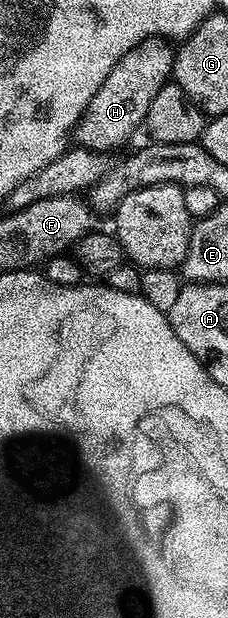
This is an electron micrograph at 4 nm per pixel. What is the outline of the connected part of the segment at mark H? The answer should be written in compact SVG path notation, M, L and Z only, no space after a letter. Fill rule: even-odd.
M164 36L144 38L114 68L110 68L110 76L102 80L102 88L94 92L90 104L85 108L74 131L77 143L93 149L105 149L127 140L136 129L144 126L144 117L150 112L150 104L154 104L154 96L172 78L172 65L176 63L174 46Z

